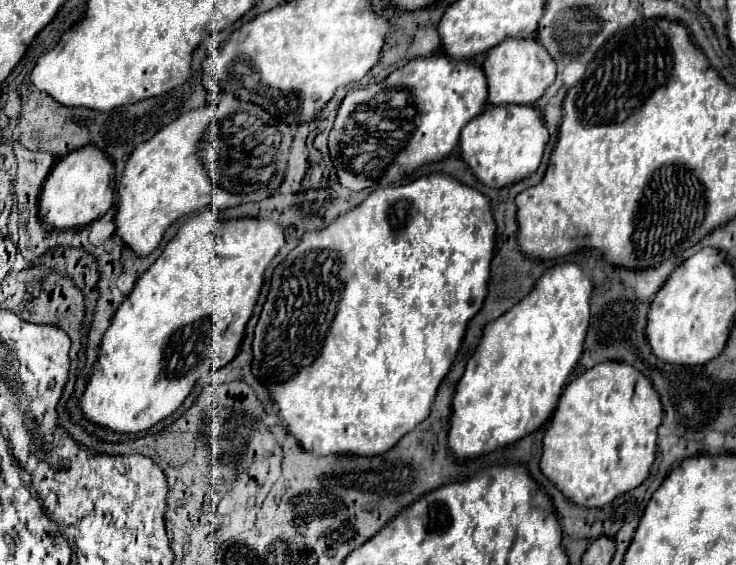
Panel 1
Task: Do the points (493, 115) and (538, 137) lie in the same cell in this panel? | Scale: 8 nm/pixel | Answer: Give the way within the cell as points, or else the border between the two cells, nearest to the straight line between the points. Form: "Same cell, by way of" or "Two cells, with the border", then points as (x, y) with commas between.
Same cell, by way of (503, 133), (535, 140)

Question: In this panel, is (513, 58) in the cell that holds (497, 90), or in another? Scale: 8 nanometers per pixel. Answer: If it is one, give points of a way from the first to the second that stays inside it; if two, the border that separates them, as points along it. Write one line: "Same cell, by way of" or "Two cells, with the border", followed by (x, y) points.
Same cell, by way of (496, 73)

